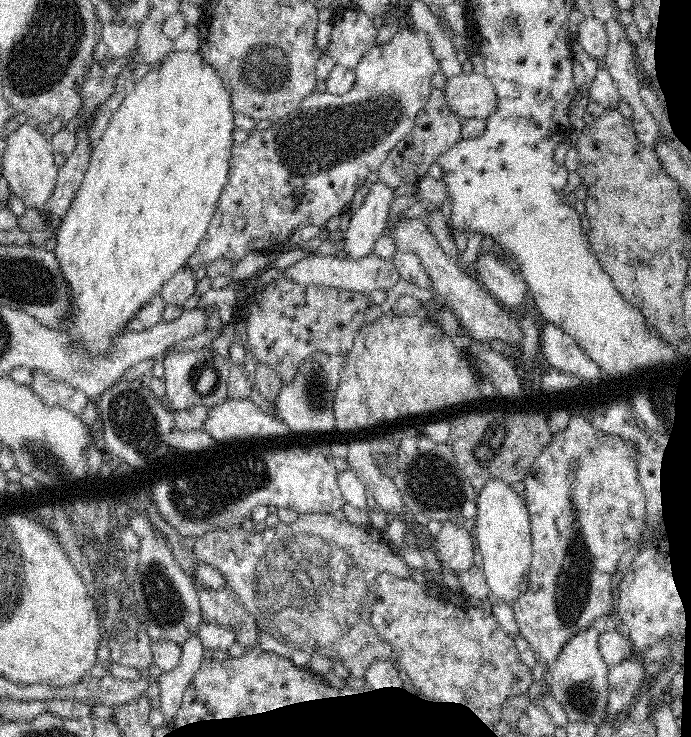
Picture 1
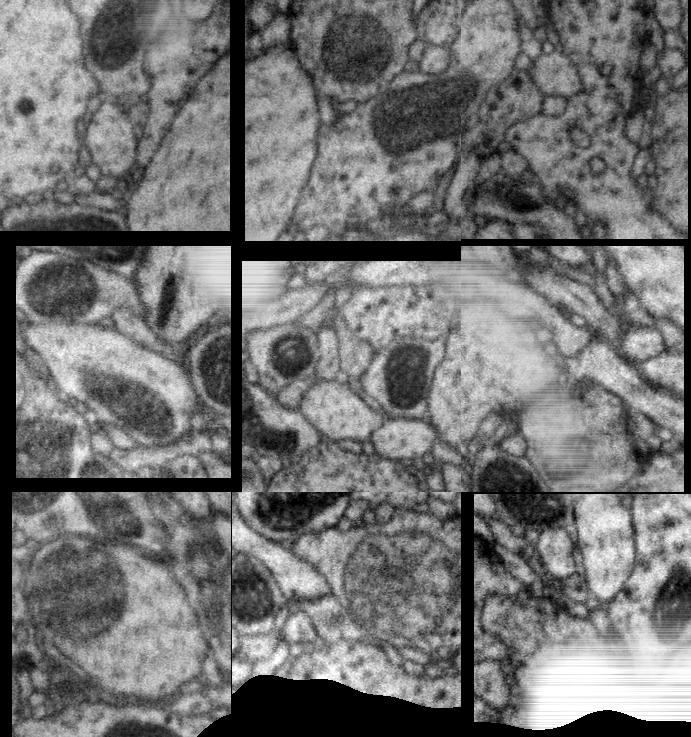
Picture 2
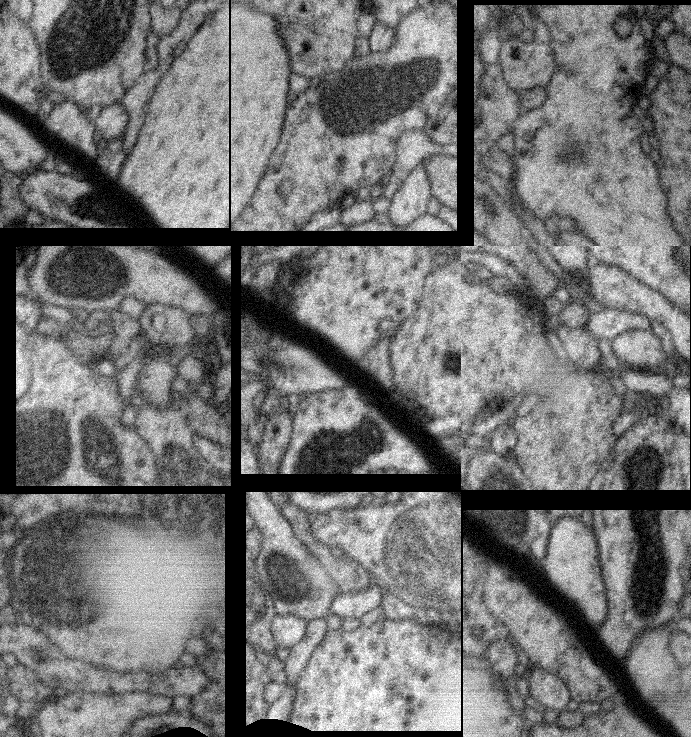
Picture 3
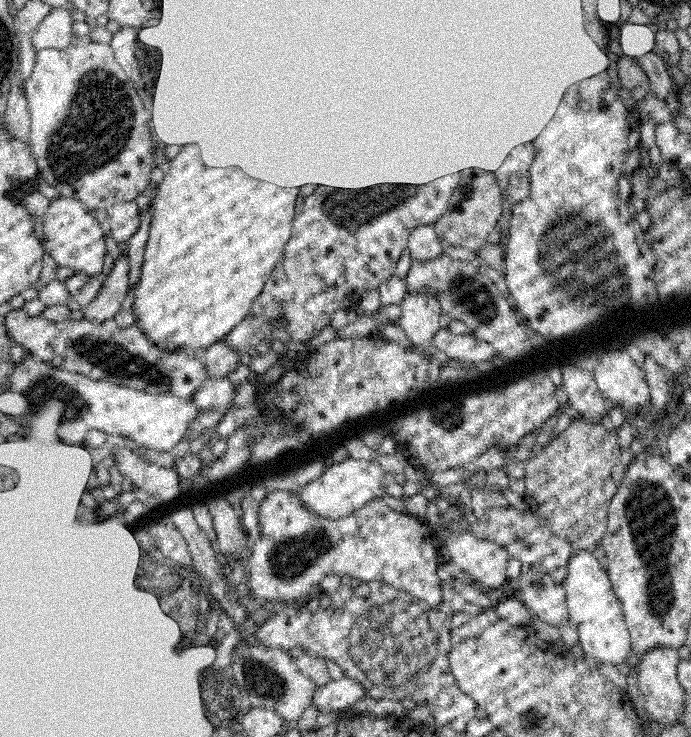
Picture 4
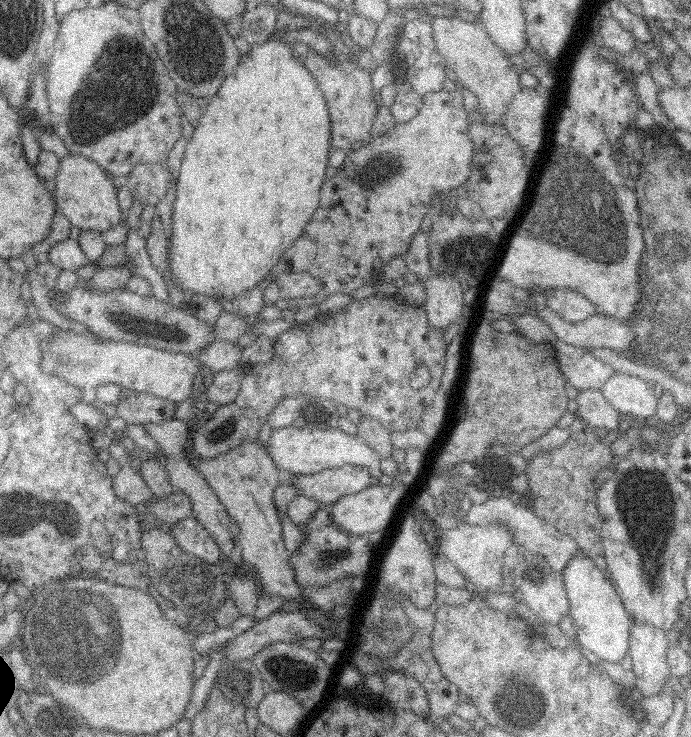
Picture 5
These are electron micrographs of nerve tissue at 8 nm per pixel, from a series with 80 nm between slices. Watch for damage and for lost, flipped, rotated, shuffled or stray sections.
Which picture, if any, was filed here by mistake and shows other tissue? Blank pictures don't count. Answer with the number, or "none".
none

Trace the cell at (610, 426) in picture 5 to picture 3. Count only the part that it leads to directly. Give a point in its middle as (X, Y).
(583, 350)

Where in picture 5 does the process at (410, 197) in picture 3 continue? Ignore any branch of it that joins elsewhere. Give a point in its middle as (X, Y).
(444, 307)

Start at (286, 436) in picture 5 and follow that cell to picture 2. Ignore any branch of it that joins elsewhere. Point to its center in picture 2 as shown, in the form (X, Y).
(335, 409)

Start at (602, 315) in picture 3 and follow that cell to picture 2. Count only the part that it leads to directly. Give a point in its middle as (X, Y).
(642, 344)

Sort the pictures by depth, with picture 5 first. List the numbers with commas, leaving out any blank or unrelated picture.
5, 4, 3, 1, 2

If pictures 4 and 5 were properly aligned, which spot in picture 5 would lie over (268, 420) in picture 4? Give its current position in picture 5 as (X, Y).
(284, 374)

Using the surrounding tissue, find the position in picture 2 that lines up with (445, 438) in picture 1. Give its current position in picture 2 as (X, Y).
(528, 454)

